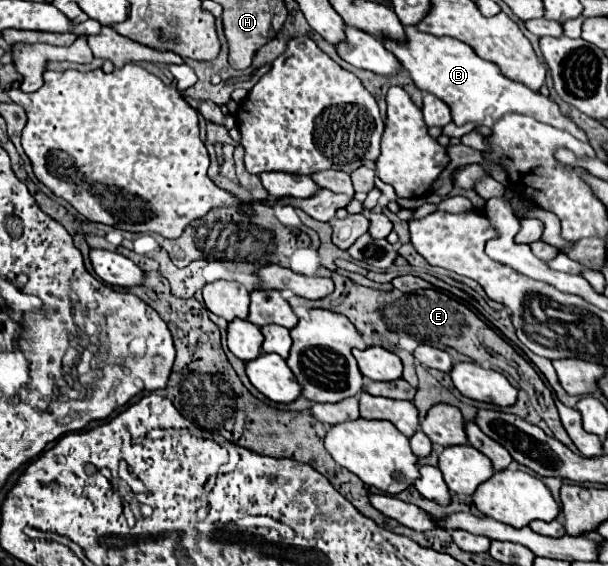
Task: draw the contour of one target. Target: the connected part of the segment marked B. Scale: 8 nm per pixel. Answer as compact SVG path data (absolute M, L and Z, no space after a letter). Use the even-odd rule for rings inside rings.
M405 27L405 41L397 43L393 39L383 37L383 45L397 57L401 67L411 75L413 83L421 91L429 91L441 101L445 101L451 107L453 123L475 123L475 125L491 125L497 119L501 119L507 113L521 113L531 115L541 123L549 123L553 127L559 127L563 131L569 131L571 135L577 135L577 139L587 141L585 133L565 115L561 115L559 107L541 93L529 91L521 83L513 83L511 79L505 79L493 63L485 63L473 49L469 49L459 39L437 39L429 33L417 31L417 27Z

